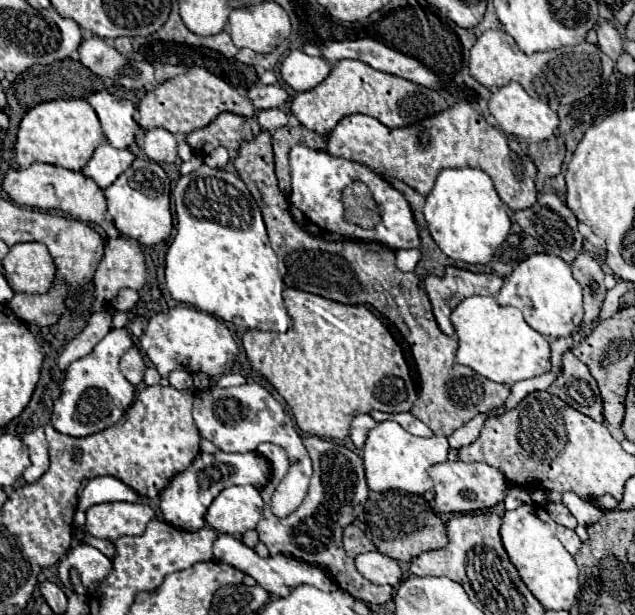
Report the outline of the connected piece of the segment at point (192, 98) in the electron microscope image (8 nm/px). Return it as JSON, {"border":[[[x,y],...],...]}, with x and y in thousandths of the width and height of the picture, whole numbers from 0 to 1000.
{"border":[[[306,107],[293,120],[283,120],[271,130],[261,130],[261,133],[249,137],[243,146],[236,146],[220,163],[220,169],[217,169],[217,202],[227,211],[258,208],[258,211],[265,211],[277,221],[293,221],[302,211],[328,205],[328,198],[334,198],[334,192],[340,192],[340,185],[346,185],[353,179],[384,185],[387,192],[400,189],[400,172],[397,172],[397,166],[391,166],[391,159],[378,156],[372,143],[365,143],[362,137],[356,137],[350,127],[337,124],[324,111]]]}

